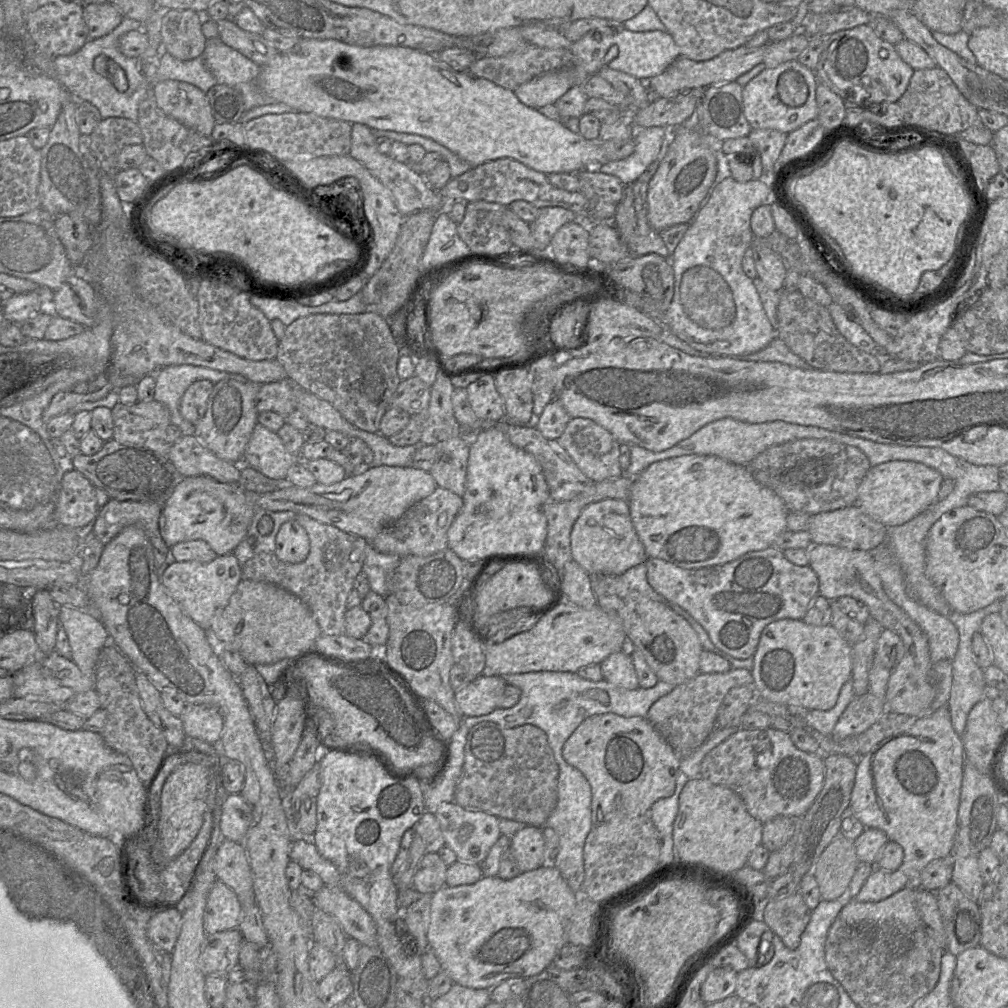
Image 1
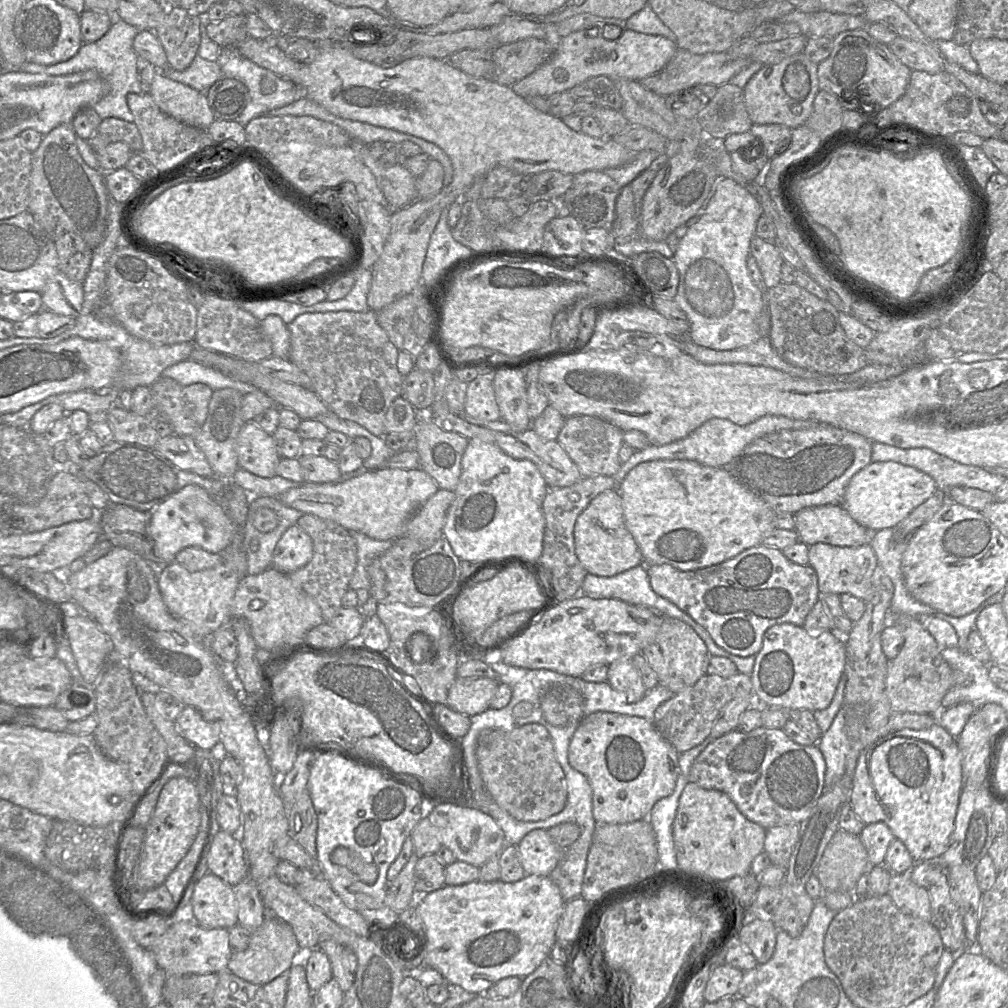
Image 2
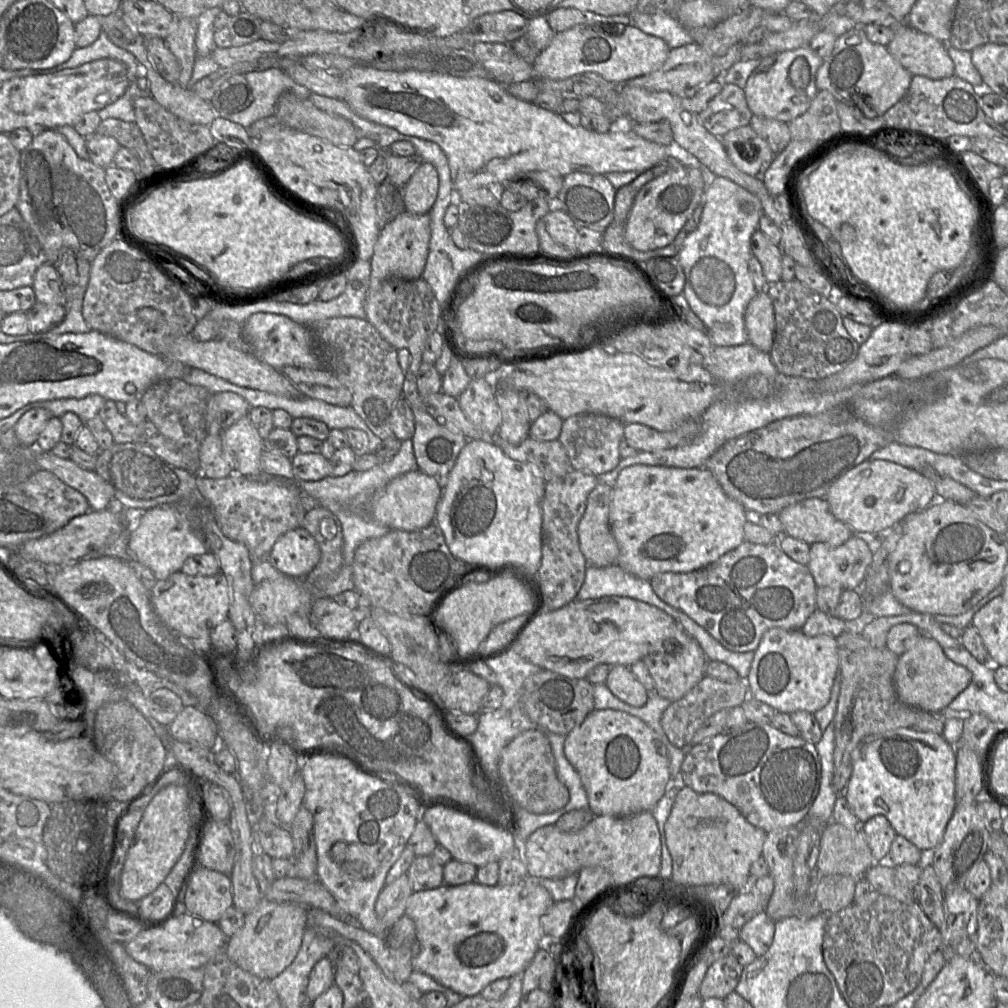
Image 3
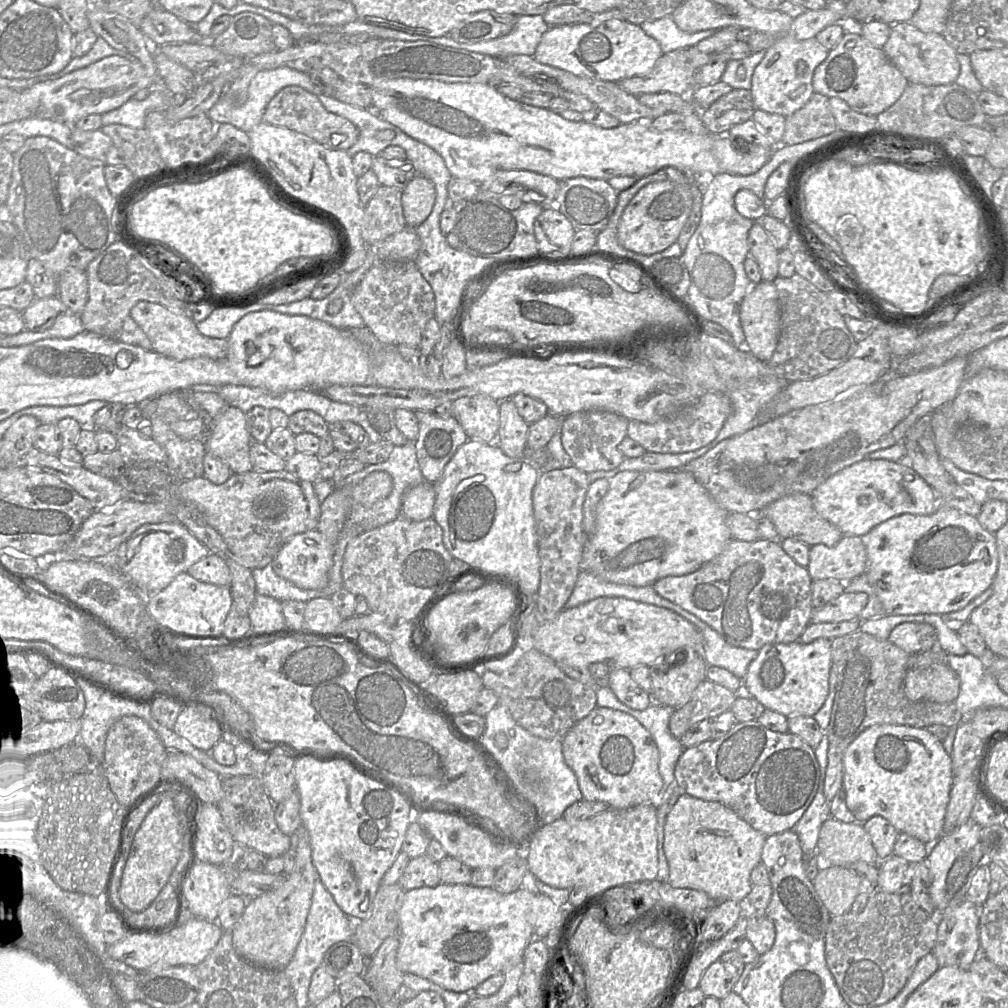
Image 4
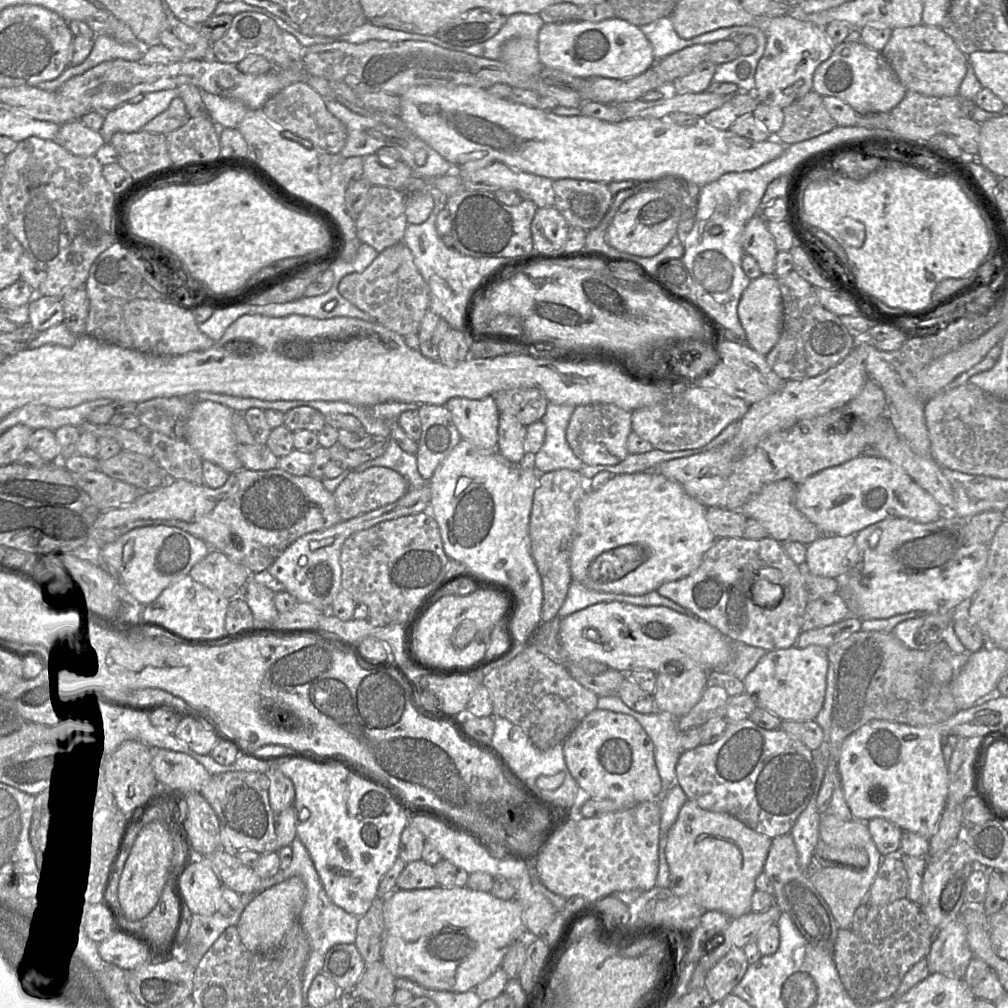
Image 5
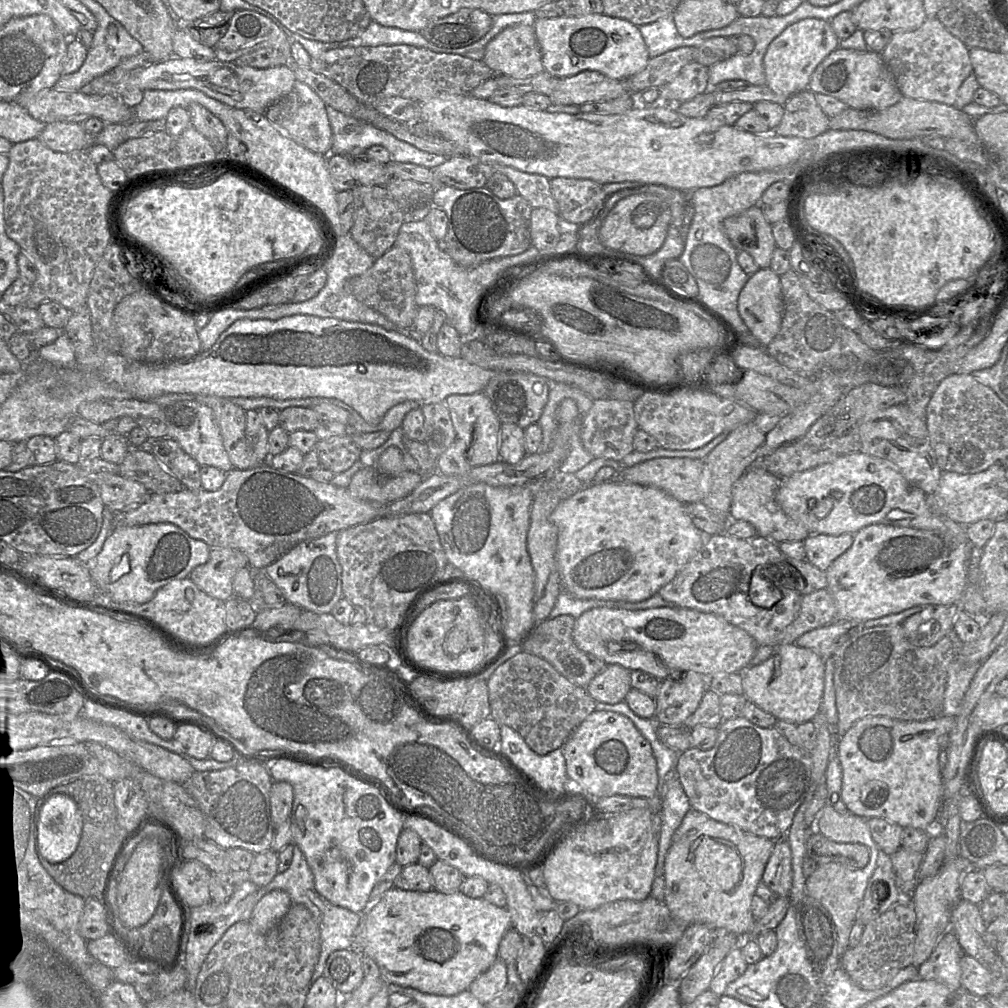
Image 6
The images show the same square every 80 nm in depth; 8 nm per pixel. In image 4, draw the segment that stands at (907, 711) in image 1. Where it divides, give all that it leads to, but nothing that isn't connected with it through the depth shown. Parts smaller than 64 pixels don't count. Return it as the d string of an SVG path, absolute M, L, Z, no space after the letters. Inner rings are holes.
M844 535L834 546L810 546L807 570L813 580L835 579L847 583L864 574L867 552L862 537ZM939 647L911 657L904 681L904 693L909 700L952 703L959 692L959 676L946 664L946 653Z

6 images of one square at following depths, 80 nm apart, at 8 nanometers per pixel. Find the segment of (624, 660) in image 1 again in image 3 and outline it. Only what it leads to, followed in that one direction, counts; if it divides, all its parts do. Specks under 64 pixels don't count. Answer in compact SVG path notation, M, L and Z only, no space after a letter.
M625 665L610 666L606 686L618 699L633 707L646 704L649 693Z

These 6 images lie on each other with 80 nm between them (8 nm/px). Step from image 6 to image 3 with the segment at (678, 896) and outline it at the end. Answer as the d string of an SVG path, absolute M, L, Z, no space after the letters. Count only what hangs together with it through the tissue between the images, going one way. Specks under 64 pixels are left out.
M684 786L676 796L669 817L665 823L664 830L667 848L672 858L671 881L675 885L699 886L711 884L726 884L732 886L736 890L736 893L745 891L747 888L750 887L752 883L752 879L750 876L750 866L754 861L756 861L760 856L762 856L763 845L767 833L749 823L735 806L733 806L731 803L729 803L721 796L714 793L697 793L688 786Z

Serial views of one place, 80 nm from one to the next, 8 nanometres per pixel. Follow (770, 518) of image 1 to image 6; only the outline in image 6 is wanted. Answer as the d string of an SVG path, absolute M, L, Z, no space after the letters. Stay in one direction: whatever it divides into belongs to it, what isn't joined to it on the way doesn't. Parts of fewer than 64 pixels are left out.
M604 481L585 485L571 497L562 500L552 512L550 520L558 530L556 560L562 581L562 591L567 591L579 599L618 600L625 602L646 600L657 594L660 588L672 581L677 573L702 548L706 540L706 536L694 525L687 513L686 504L659 488L628 482Z

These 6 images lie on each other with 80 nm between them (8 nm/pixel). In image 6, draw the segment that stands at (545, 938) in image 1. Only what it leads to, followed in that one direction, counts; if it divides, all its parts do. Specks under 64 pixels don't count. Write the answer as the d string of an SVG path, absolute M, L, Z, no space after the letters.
M392 887L386 891L379 900L370 903L368 909L361 914L361 922L353 936L353 948L360 954L365 954L372 958L377 964L381 977L388 984L397 984L402 987L414 988L420 992L450 996L467 990L470 984L483 972L485 972L498 958L498 947L504 933L512 927L511 915L506 907L498 907L483 897L471 898L459 890L453 893L442 893L434 889L427 892L402 890Z

